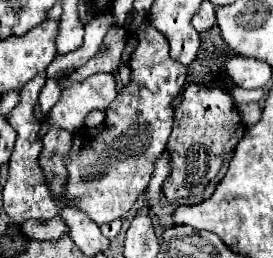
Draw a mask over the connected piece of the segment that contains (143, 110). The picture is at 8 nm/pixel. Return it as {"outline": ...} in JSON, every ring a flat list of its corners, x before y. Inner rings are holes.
{"outline":[[144,20,138,26,138,46,136,46,136,56,132,56,132,76,136,80,130,80,118,94,118,98,112,102,112,108,108,108,108,114,104,122,96,128,82,128,74,134,74,144,72,144,72,160,68,160,68,196,88,212,88,216,96,224,104,224,116,218,124,218,130,208,134,206,136,198,140,192,144,192,150,184,156,160,148,160,148,152,162,152,166,150,170,132,172,132,172,116,174,108,172,102,174,98,182,92,186,84,186,68,170,58,170,48,168,40,160,36,160,30,156,30,148,20]]}

